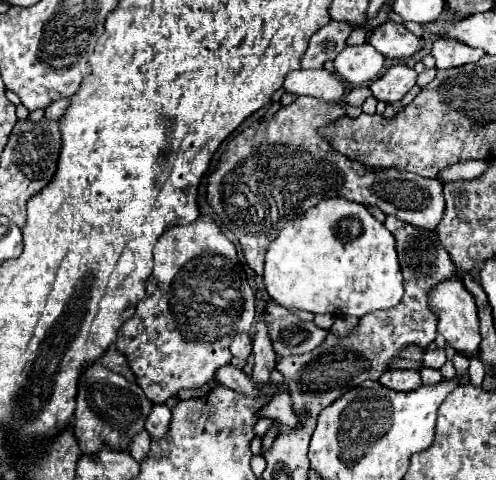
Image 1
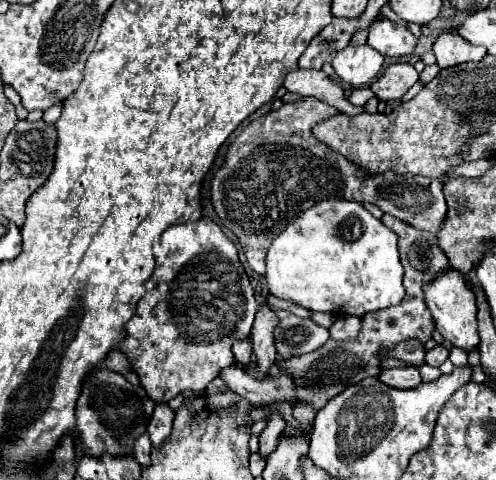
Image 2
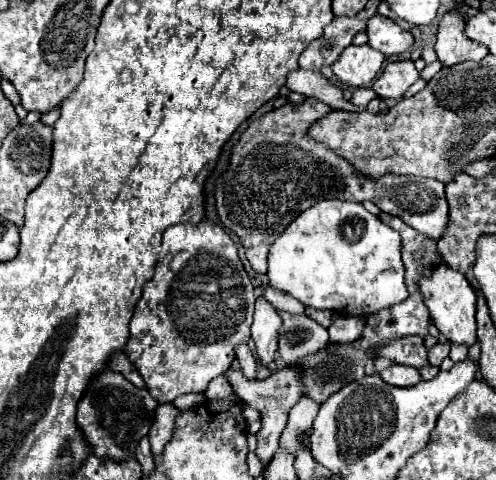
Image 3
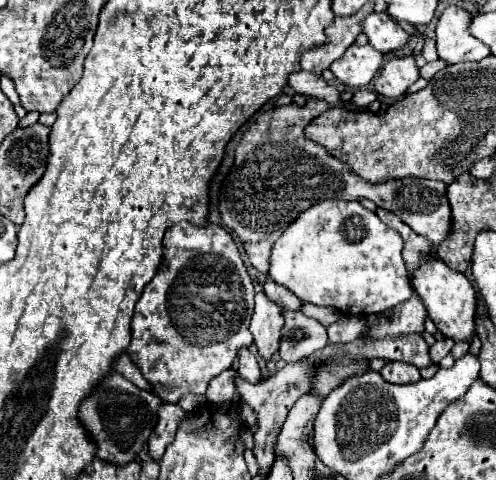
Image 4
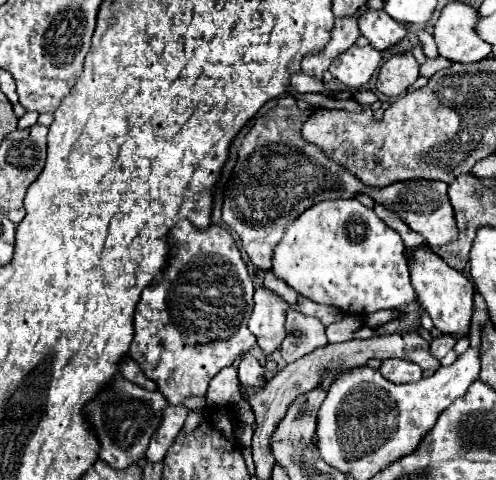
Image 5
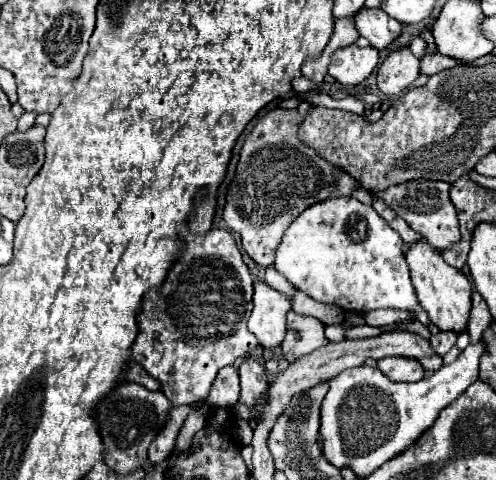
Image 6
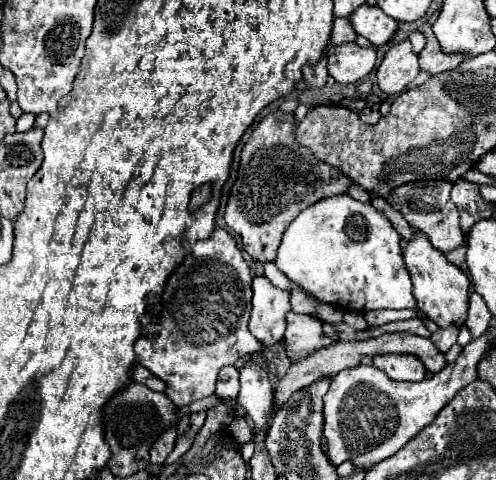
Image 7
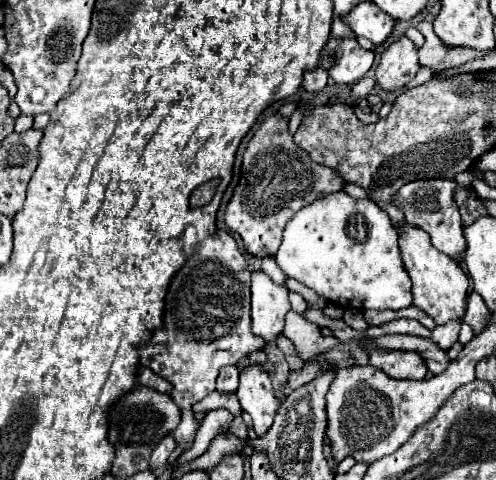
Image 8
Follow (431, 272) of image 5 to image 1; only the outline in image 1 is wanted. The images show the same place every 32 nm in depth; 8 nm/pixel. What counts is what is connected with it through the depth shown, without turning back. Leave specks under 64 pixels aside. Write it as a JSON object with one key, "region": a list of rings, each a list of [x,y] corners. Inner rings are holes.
{"region":[[[460,276],[446,278],[438,282],[430,292],[428,292],[428,304],[432,312],[438,318],[438,332],[446,338],[446,342],[462,352],[464,356],[476,356],[480,352],[480,332],[478,332],[478,316],[476,316],[476,304],[472,294],[464,288],[464,282]]]}

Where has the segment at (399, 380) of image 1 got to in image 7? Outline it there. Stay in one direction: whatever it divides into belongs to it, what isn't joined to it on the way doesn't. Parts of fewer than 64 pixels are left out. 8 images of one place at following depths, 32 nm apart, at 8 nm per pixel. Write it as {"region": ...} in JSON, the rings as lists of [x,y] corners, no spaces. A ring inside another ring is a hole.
{"region":[[[380,354],[372,356],[372,364],[386,372],[392,380],[410,380],[418,382],[426,378],[426,368],[418,356],[404,356],[404,354]]]}

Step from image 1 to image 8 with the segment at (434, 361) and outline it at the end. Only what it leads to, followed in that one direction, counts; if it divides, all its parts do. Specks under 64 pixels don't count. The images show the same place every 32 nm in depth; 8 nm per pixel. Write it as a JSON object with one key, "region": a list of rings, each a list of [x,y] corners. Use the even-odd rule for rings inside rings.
{"region":[[[458,318],[448,320],[446,324],[438,324],[438,326],[432,330],[432,340],[438,342],[442,348],[450,348],[450,346],[458,340],[460,326],[462,326],[462,320],[458,320]]]}

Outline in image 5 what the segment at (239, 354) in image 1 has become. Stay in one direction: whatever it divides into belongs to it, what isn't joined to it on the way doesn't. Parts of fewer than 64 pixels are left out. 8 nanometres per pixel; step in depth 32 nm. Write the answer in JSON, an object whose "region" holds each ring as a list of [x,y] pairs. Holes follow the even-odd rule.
{"region":[[[244,354],[242,356],[242,362],[238,366],[238,378],[240,378],[240,384],[244,388],[254,388],[254,390],[260,390],[264,388],[266,380],[264,380],[264,368],[258,364],[258,360],[252,356],[252,354]]]}

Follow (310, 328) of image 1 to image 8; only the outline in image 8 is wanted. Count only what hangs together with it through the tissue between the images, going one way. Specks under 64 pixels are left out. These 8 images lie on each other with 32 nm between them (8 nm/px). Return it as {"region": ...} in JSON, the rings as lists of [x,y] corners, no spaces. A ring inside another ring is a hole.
{"region":[[[292,310],[286,314],[284,336],[294,342],[302,360],[314,358],[318,356],[318,352],[342,344],[336,336],[330,336],[330,334],[324,336],[316,324],[310,324],[306,318],[302,318],[298,312],[292,312]]]}

